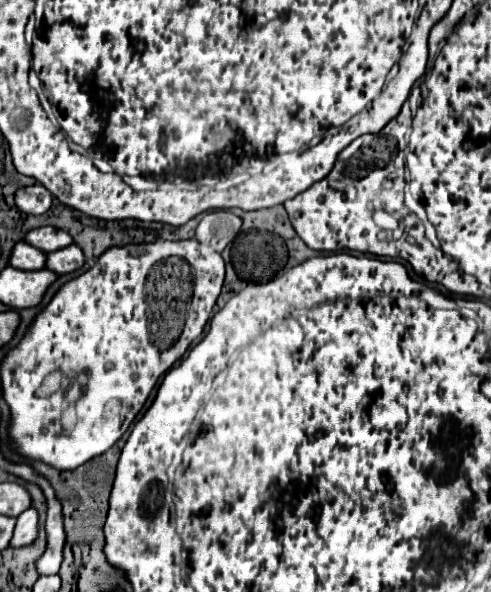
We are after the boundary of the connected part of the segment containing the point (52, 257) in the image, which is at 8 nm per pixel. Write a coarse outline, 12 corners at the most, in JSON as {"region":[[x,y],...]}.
{"region":[[76,244],[46,254],[46,268],[68,274],[84,264]]}

